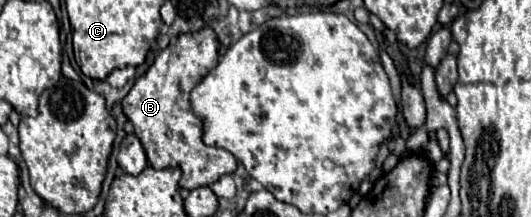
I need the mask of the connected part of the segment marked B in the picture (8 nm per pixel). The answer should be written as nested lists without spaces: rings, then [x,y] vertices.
[[[208,26],[198,32],[180,34],[174,44],[156,56],[148,72],[134,80],[134,86],[122,98],[122,110],[134,124],[136,136],[146,150],[148,164],[152,168],[180,168],[180,188],[186,190],[212,186],[220,176],[236,170],[236,158],[228,150],[212,148],[202,142],[204,122],[190,106],[190,92],[204,78],[204,74],[216,66],[218,48],[220,42],[216,32]]]

